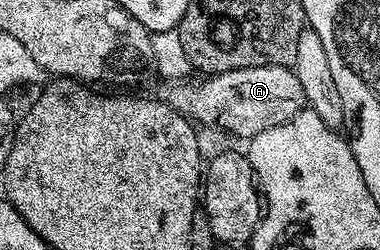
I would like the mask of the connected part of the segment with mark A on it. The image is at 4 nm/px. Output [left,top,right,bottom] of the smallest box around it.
[167,67,306,141]

